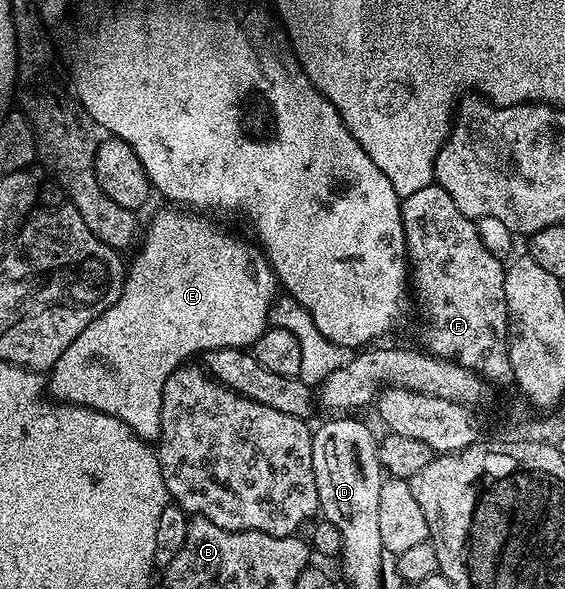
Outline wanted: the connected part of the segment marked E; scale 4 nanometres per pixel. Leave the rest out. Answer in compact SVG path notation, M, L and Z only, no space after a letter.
M186 208L166 209L170 210L160 211L147 226L145 223L138 255L131 262L129 259L116 304L92 320L92 324L64 348L64 356L56 360L48 374L49 393L54 393L59 403L87 406L116 416L116 420L132 428L136 437L147 440L157 439L160 432L160 400L170 373L189 363L193 354L220 348L253 347L255 340L268 329L270 309L276 301L274 293L280 290L270 262L253 241L245 242L217 230L206 219L209 217L201 213Z

